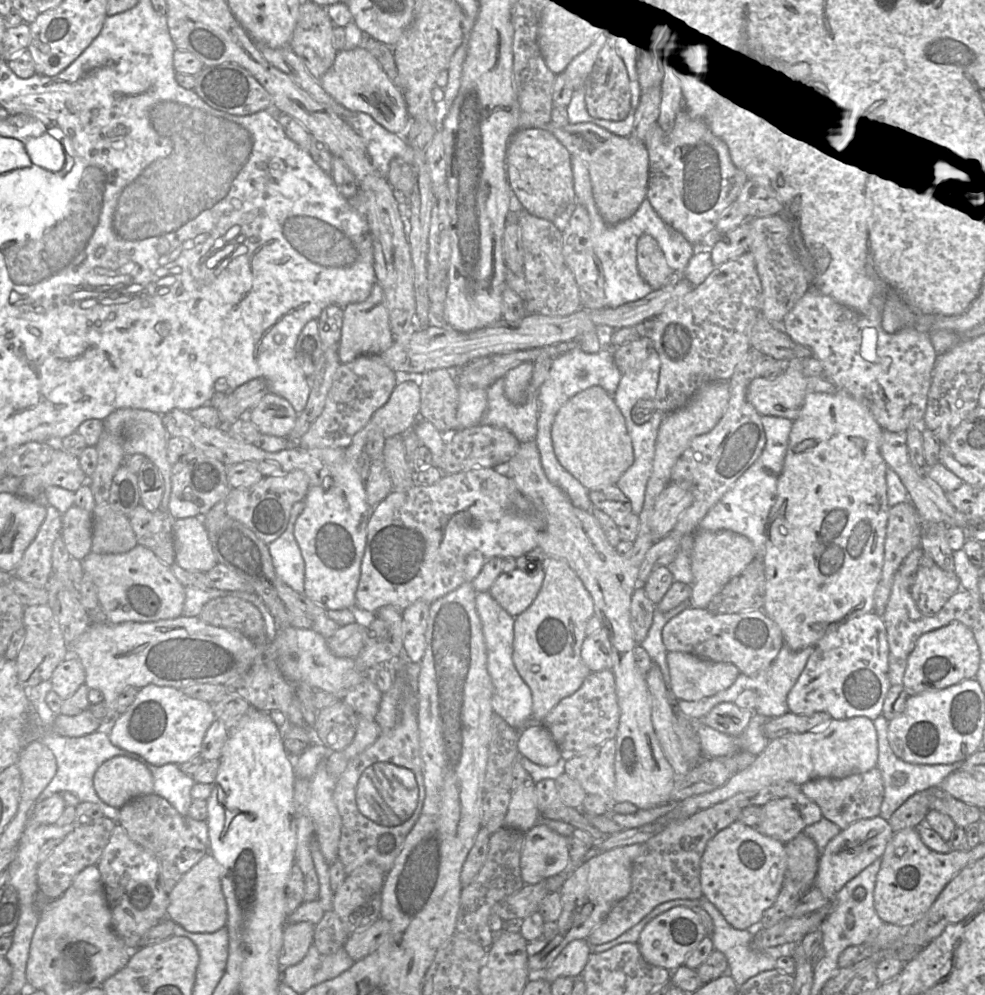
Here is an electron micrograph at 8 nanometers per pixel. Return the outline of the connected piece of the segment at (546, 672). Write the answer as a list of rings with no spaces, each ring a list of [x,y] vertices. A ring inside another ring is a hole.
[[[546,557],[543,572],[544,580],[537,597],[524,612],[514,618],[512,659],[520,677],[531,690],[534,723],[541,723],[562,699],[575,693],[591,672],[581,658],[581,646],[587,636],[587,622],[594,616],[592,597],[565,561]]]

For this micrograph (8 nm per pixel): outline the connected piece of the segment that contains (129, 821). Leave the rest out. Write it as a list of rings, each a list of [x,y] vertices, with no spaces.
[[[155,793],[139,796],[119,810],[117,824],[125,829],[133,842],[149,850],[157,859],[159,882],[167,894],[185,873],[209,853],[208,847],[187,826],[185,818],[162,796]]]

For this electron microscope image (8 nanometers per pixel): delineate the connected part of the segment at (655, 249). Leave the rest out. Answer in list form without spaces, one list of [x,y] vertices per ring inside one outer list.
[[[642,235],[637,242],[637,267],[641,277],[654,289],[660,289],[668,277],[675,273],[666,260],[659,243],[651,235]]]

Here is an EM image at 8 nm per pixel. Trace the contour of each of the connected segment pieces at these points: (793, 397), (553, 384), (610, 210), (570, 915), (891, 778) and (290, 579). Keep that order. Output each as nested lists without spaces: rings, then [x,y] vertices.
[[[792,358],[787,370],[776,378],[754,378],[748,385],[746,398],[761,415],[772,415],[795,420],[801,411],[808,393],[833,393],[838,388],[832,381],[822,376],[806,376],[801,358]]]
[[[579,346],[553,360],[549,374],[538,390],[531,390],[525,404],[516,405],[507,399],[504,378],[496,380],[487,389],[487,410],[479,424],[509,430],[520,443],[535,441],[541,463],[548,480],[559,486],[572,503],[589,510],[594,504],[589,498],[589,489],[568,472],[557,459],[551,438],[552,425],[560,408],[572,397],[593,386],[600,386],[614,395],[622,378],[622,372],[614,362],[614,347],[603,347],[597,353],[586,353]]]
[[[551,122],[540,126],[549,130],[569,151],[588,167],[597,209],[609,225],[633,216],[647,199],[649,155],[645,143],[633,136],[618,136],[591,122],[558,127]]]
[[[632,844],[602,852],[574,869],[559,891],[562,912],[557,920],[558,934],[553,939],[539,938],[527,945],[530,972],[547,969],[570,942],[586,940],[612,907],[630,893],[632,866],[641,845]]]
[[[883,716],[873,720],[877,733],[878,760],[877,768],[881,773],[884,796],[880,808],[879,817],[888,821],[892,814],[913,794],[929,789],[940,787],[942,781],[951,773],[959,771],[961,763],[953,764],[912,764],[899,759],[892,751],[888,742],[888,723]]]
[[[304,500],[293,505],[286,530],[267,545],[277,576],[284,584],[301,594],[304,594],[305,564],[294,537],[294,524],[304,507]]]

